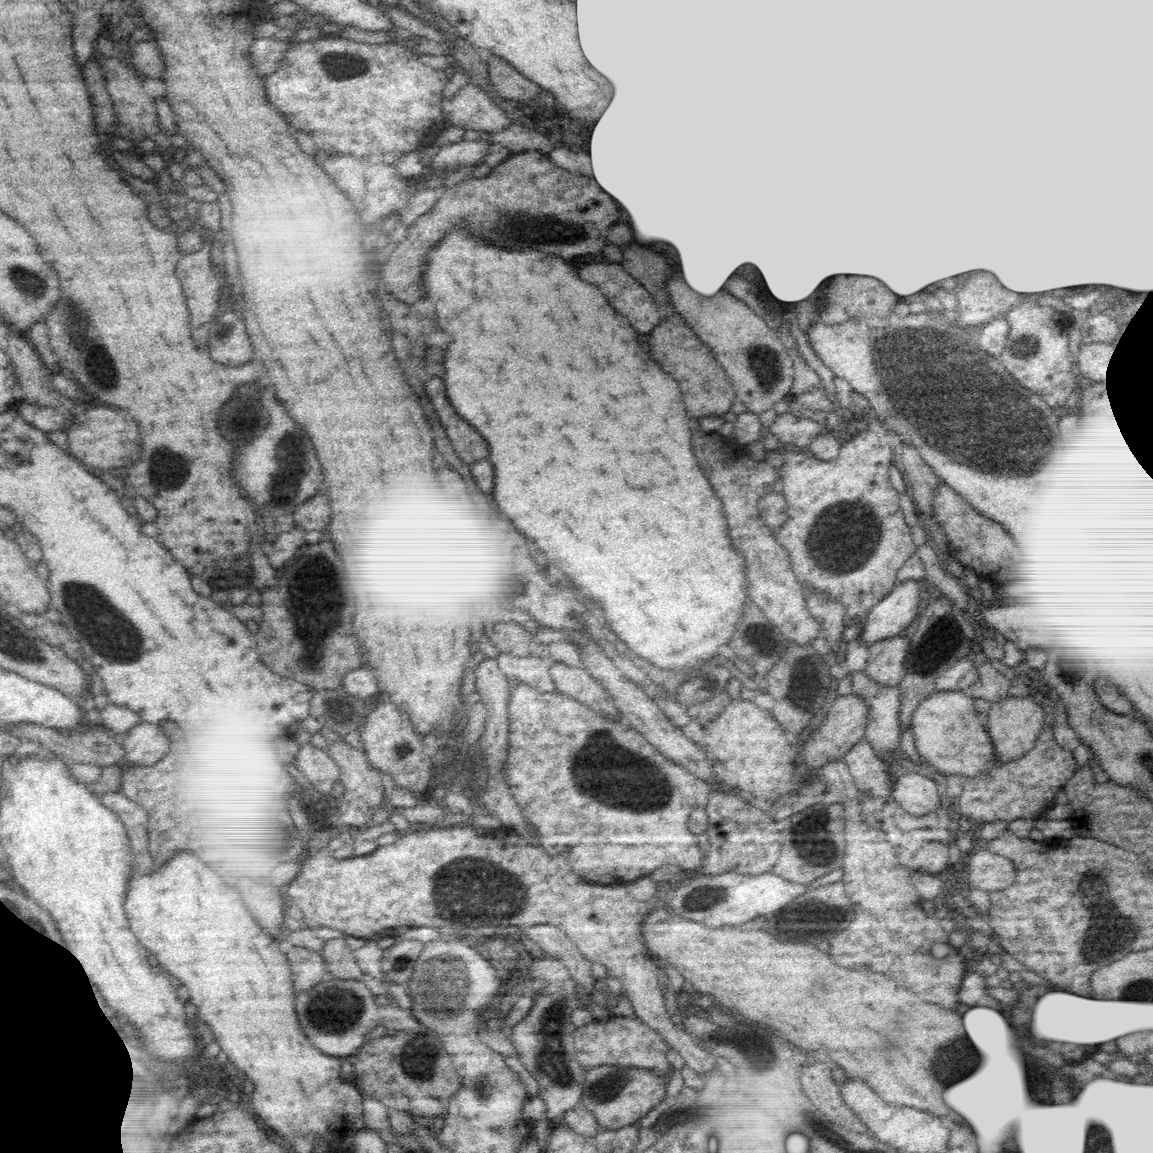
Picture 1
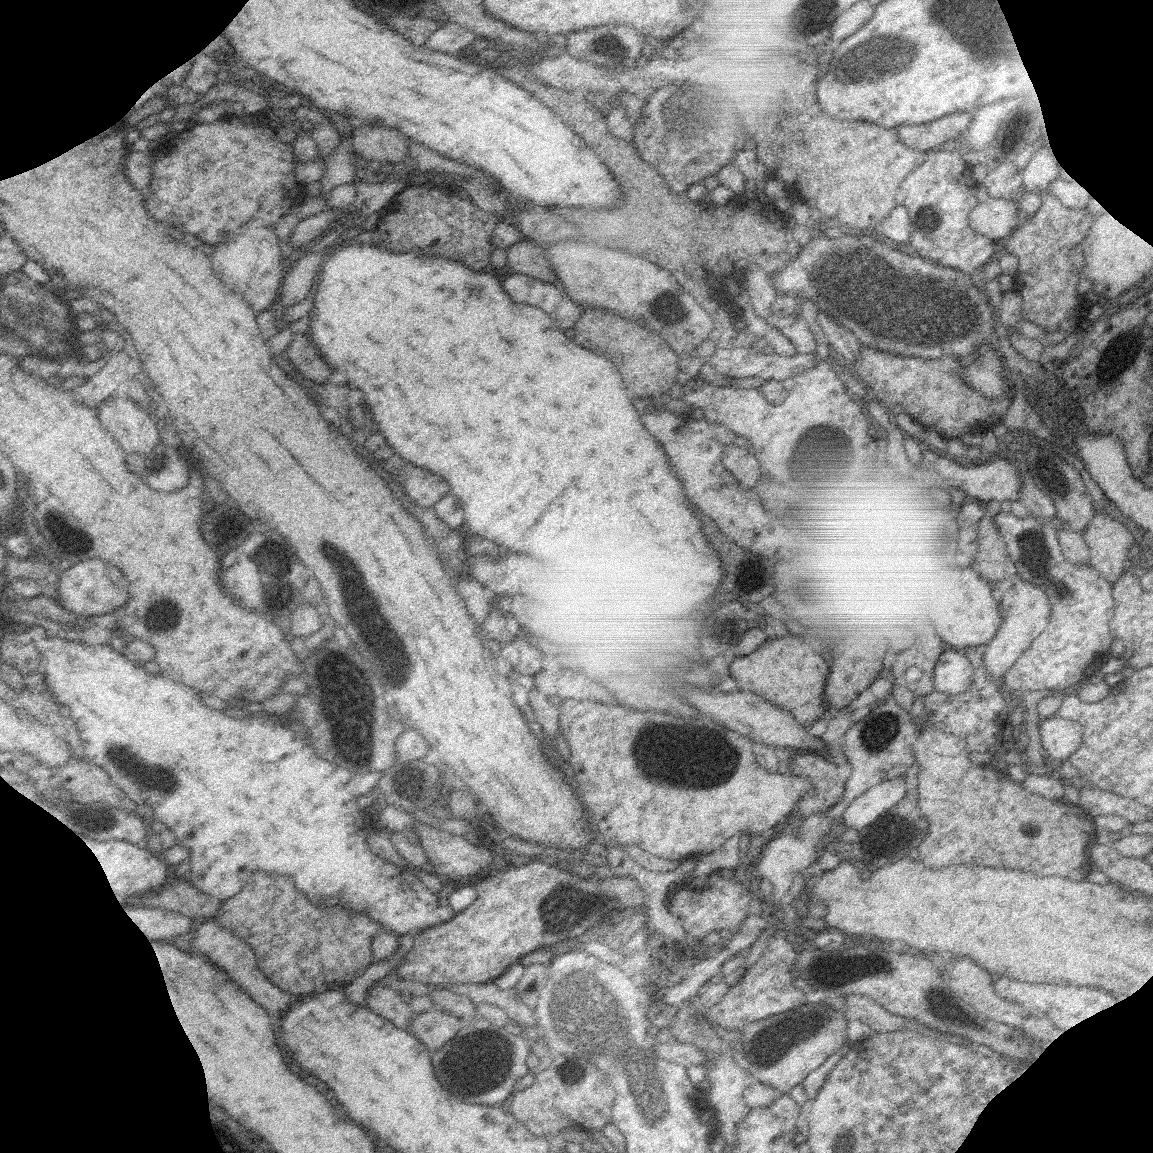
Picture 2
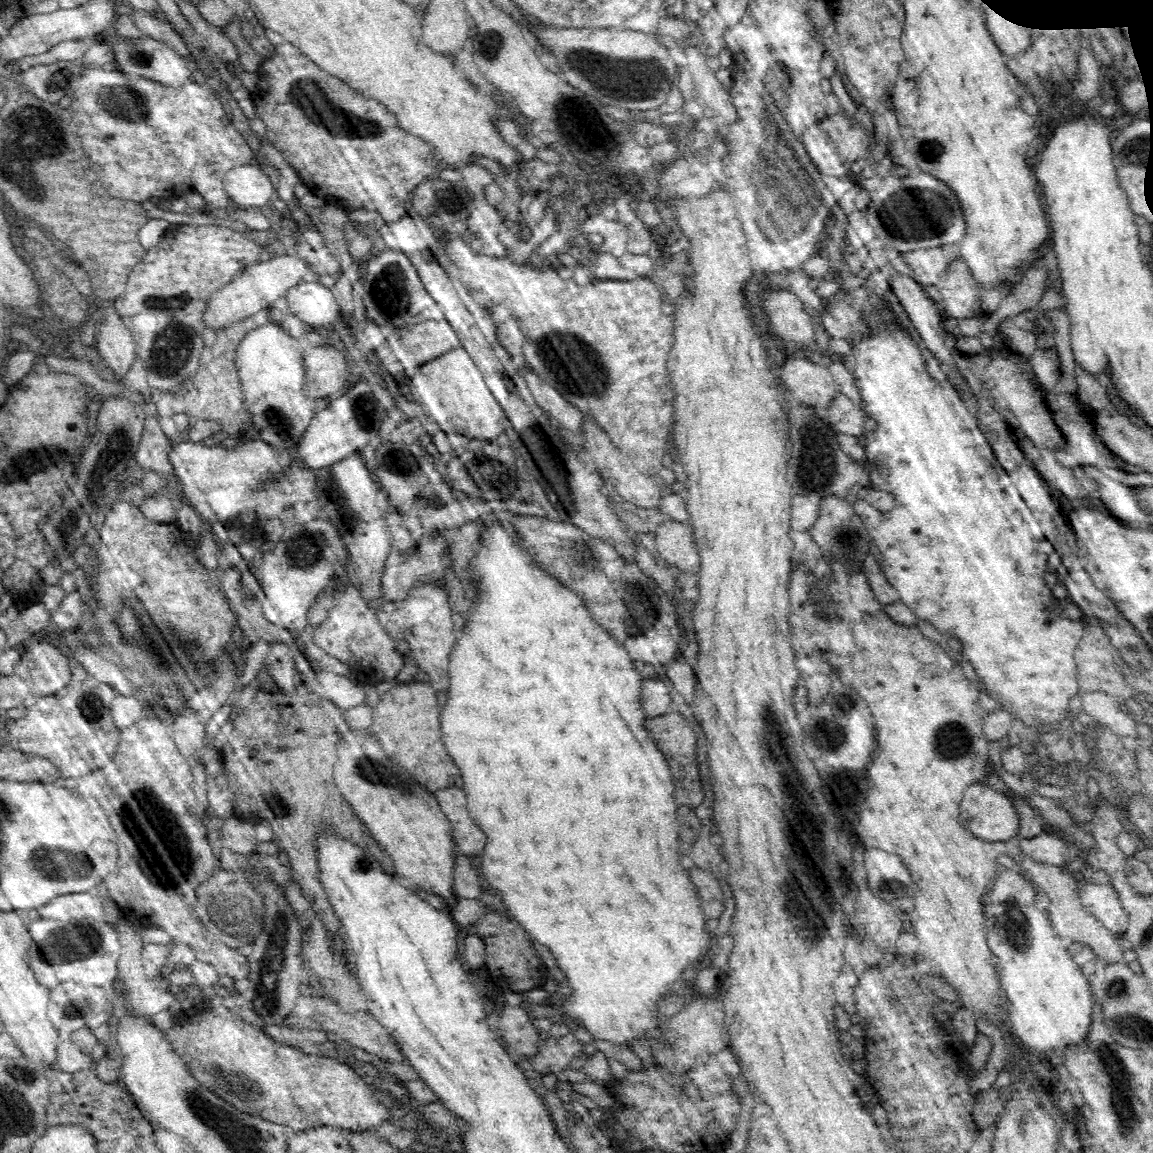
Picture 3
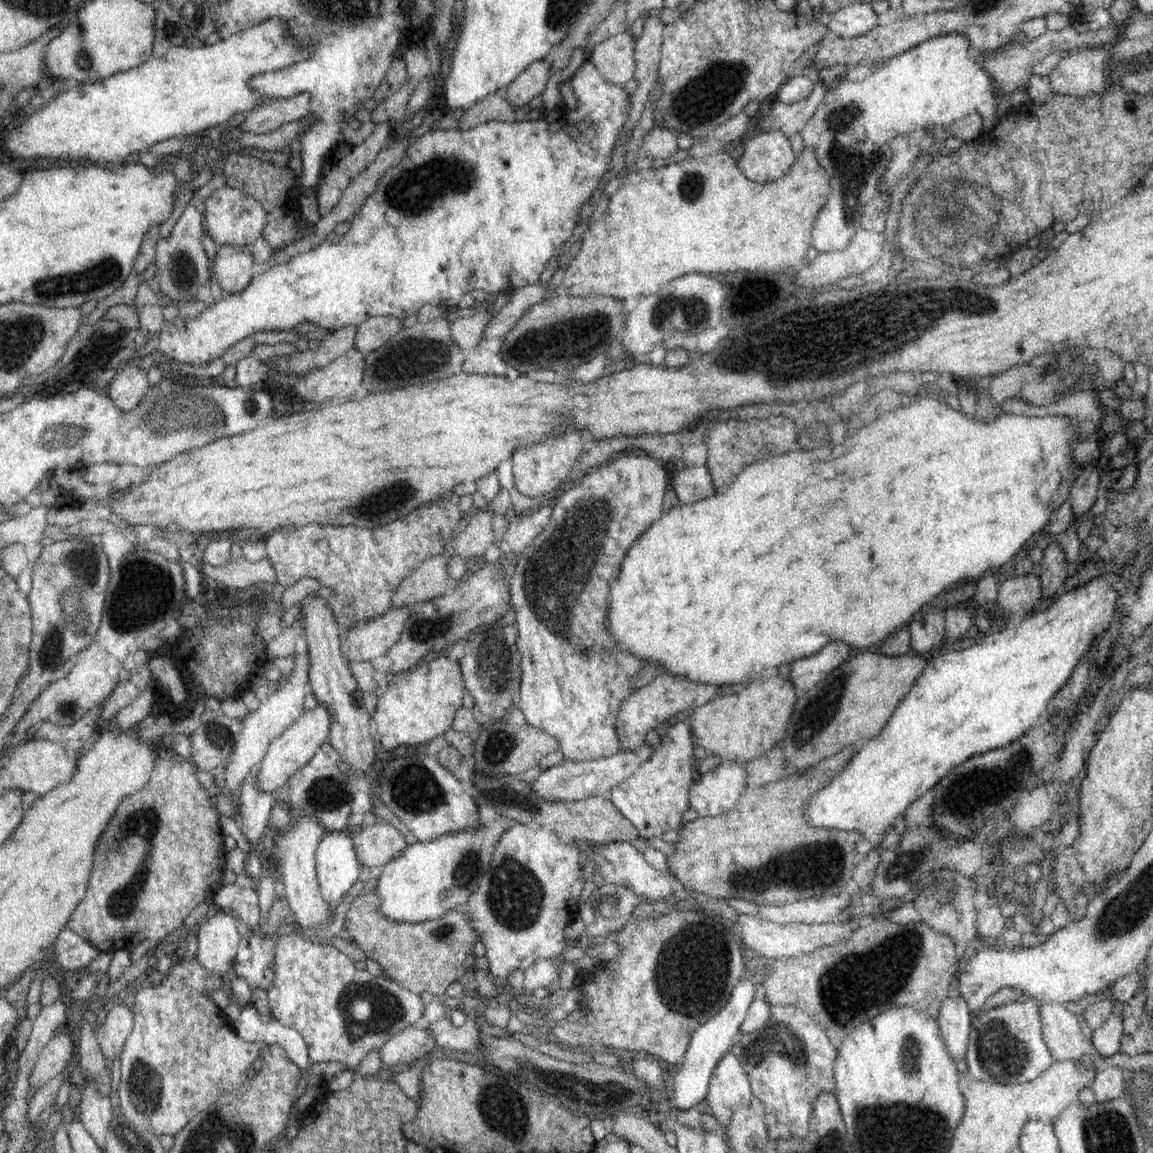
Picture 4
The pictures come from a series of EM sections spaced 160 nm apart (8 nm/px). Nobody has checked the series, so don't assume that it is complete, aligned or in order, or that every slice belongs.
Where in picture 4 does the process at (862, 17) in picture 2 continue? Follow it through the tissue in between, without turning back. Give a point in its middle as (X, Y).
(955, 1021)

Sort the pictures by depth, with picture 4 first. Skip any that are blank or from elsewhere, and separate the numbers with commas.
4, 3, 2, 1

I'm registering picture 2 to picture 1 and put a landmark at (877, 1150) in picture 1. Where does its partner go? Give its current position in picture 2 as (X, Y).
(1039, 1031)

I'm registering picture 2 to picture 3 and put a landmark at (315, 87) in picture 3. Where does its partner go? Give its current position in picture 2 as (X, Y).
(1053, 861)

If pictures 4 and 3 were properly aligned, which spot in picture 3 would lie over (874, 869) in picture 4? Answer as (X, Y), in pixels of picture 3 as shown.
(255, 842)

